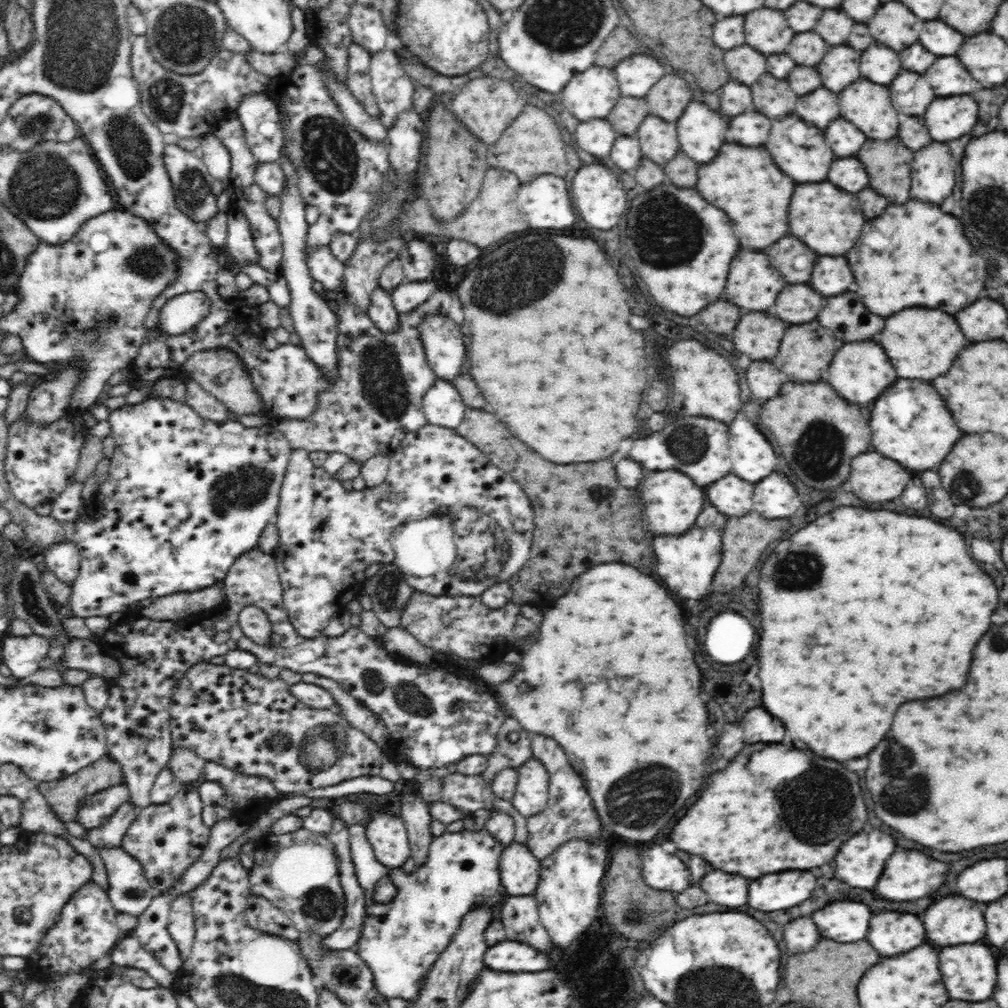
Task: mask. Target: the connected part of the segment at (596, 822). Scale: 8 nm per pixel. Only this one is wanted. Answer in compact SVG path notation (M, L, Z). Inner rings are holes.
M531 733L531 751L533 758L539 759L546 767L549 774L549 797L544 811L527 818L528 838L526 845L532 854L542 861L554 854L559 846L572 840L594 840L602 836L602 821L599 812L583 778L578 776L572 766L568 766L568 758L564 750L552 738L540 738L541 735Z

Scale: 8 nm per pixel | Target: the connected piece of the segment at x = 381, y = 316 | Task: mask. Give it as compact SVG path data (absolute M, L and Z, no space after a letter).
M378 285L371 294L371 301L367 308L372 322L380 331L386 333L394 332L397 329L400 318L390 294L391 291L386 291Z

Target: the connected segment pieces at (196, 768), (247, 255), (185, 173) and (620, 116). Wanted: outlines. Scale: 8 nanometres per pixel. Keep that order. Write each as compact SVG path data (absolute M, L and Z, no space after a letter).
M176 745L172 750L170 770L183 785L197 785L203 779L205 760L194 750Z
M226 212L227 215L227 244L226 249L236 263L258 263L259 254L256 250L248 219L242 212Z
M168 144L163 150L163 165L167 167L171 178L177 207L194 223L203 225L204 222L210 222L221 212L217 197L212 193L210 186L214 179L209 174L201 155L188 151L178 144Z
M620 98L608 116L607 122L618 134L632 136L648 116L648 104L644 98Z

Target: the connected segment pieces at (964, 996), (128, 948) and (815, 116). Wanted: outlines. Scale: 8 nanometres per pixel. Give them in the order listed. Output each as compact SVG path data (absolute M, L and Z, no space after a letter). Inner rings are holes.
M982 944L942 948L940 950L940 972L942 972L944 984L948 986L948 994L954 1000L968 1000L968 1002L988 1000L992 996L992 990L996 988L996 958L990 952L990 948Z
M135 935L124 937L116 942L116 946L110 950L109 955L112 958L112 962L115 962L118 966L127 964L139 974L147 973L162 988L169 988L175 983L175 973L164 968L156 960L156 957L140 944Z
M818 88L806 96L800 96L796 102L796 114L806 122L812 122L818 128L826 128L832 120L840 116L838 112L838 96L830 90Z

